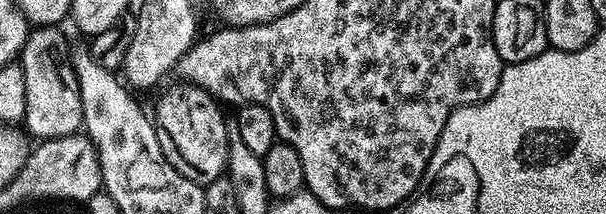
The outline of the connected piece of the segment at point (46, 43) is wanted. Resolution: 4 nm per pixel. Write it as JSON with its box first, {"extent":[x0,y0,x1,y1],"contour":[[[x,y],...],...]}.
{"extent":[19,26,84,139],"contour":[[[38,26],[30,30],[19,58],[26,93],[23,123],[26,130],[39,139],[76,134],[84,126],[81,85],[73,66],[71,47],[61,31],[58,26]]]}

